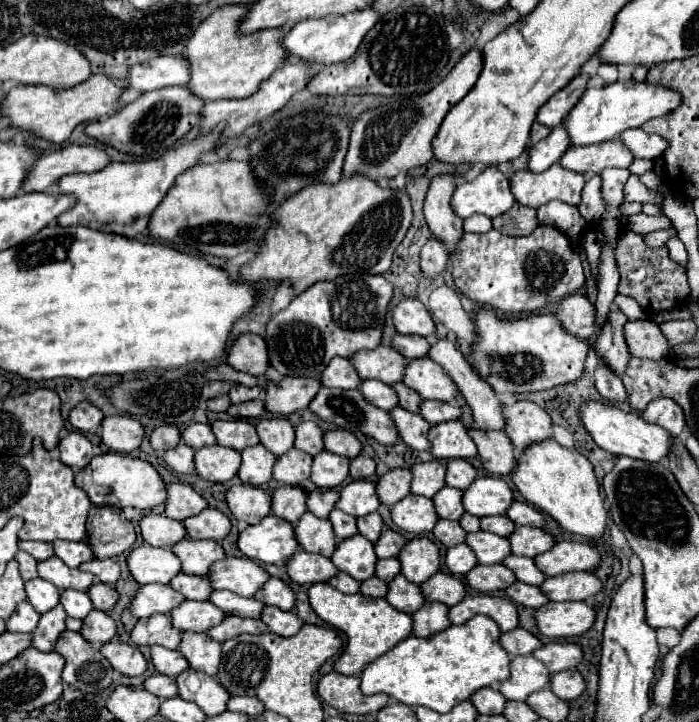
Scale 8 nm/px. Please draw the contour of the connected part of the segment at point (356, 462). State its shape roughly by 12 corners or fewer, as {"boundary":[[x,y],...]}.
{"boundary":[[357,455],[351,459],[349,475],[369,479],[375,473],[375,461]]}

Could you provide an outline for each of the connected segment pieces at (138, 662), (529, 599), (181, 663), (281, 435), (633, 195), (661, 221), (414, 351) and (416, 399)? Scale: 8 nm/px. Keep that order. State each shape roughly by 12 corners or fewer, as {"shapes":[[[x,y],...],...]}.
{"shapes":[[[109,641],[105,659],[123,675],[147,669],[143,653],[129,643]],[[521,581],[505,589],[523,607],[543,607],[549,599],[535,585]],[[151,647],[151,663],[157,673],[177,677],[189,667],[179,651]],[[281,417],[257,423],[259,443],[277,457],[293,447],[293,425]],[[637,175],[625,183],[625,201],[663,205]],[[629,215],[625,229],[645,235],[655,229],[671,229],[671,221],[649,215]],[[417,335],[393,337],[391,347],[411,359],[429,357],[431,339]],[[405,383],[393,389],[399,393],[399,405],[407,411],[419,411],[423,399]]]}

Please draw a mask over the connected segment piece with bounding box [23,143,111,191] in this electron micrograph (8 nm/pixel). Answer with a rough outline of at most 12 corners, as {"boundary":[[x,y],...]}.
{"boundary":[[63,145],[39,159],[23,191],[53,191],[63,175],[111,163],[95,145]]}

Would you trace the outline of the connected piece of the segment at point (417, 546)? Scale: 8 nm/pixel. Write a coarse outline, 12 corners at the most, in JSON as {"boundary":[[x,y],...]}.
{"boundary":[[411,539],[397,559],[417,585],[439,571],[439,549]]}

